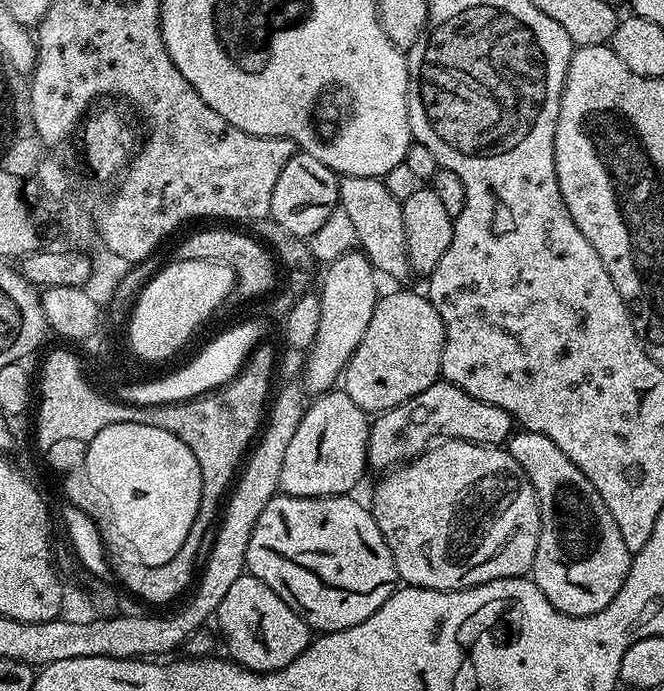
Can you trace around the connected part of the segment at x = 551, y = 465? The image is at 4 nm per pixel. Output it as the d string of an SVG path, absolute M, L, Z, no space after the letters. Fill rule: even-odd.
M513 431L506 441L506 450L514 462L522 466L526 478L530 478L540 503L538 550L534 554L530 579L540 587L542 594L546 594L546 598L550 598L559 612L571 616L593 616L598 614L598 610L606 610L606 606L614 602L614 594L622 590L634 555L626 542L622 542L622 533L618 530L618 522L614 522L614 514L610 514L606 502L602 502L598 490L594 490L586 474L582 474L582 470L578 470L578 466L574 466L574 462L570 462L570 458L566 458L566 454L562 454L562 450L546 438L546 434Z

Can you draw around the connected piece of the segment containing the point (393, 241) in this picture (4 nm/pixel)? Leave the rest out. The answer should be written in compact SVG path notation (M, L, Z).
M340 176L339 211L346 213L350 223L354 225L354 234L359 251L372 263L377 273L393 276L396 280L404 280L413 275L410 258L406 250L406 225L402 223L402 202L390 194L387 183L374 176Z

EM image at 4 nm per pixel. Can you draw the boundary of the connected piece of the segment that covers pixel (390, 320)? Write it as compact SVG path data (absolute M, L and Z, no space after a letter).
M423 291L383 293L376 301L362 342L358 342L358 350L344 368L342 391L369 414L382 413L390 405L422 394L441 379L445 338L442 318Z

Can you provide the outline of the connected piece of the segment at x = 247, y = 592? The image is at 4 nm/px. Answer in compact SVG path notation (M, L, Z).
M245 574L230 586L226 598L218 606L214 617L215 623L220 623L220 632L228 643L227 655L243 668L251 672L273 672L282 670L308 649L310 643L310 629L308 623L270 586L266 586L260 579L251 574Z

